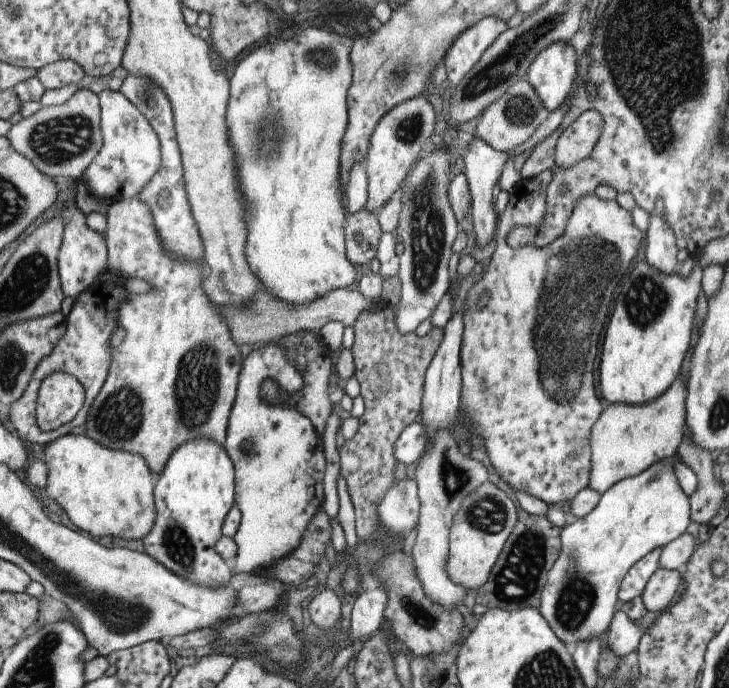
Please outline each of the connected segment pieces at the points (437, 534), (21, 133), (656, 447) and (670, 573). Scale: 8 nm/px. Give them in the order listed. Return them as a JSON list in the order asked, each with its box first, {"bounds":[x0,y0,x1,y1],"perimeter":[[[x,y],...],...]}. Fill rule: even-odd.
[{"bounds":[412,309,487,609],"perimeter":[[[462,309],[452,313],[442,326],[440,340],[433,358],[424,374],[421,399],[421,424],[426,430],[428,445],[422,457],[413,468],[413,479],[417,485],[419,508],[416,536],[412,546],[412,561],[423,592],[438,605],[446,609],[462,608],[461,601],[465,589],[456,585],[448,576],[444,567],[448,555],[448,534],[453,513],[460,507],[464,496],[472,493],[479,483],[487,481],[485,467],[466,453],[457,449],[457,440],[452,436],[452,426],[459,420],[460,390],[460,346],[462,339]]]},{"bounds":[5,89,102,180],"perimeter":[[[77,89],[63,104],[41,107],[35,114],[11,125],[5,138],[48,177],[63,176],[77,180],[102,145],[98,95],[91,89]]]},{"bounds":[587,375,686,494],"perimeter":[[[681,375],[657,398],[640,405],[608,403],[591,427],[587,439],[590,473],[587,487],[601,494],[619,479],[632,477],[648,466],[677,455],[684,432],[686,384]]]},{"bounds":[640,567,679,612],"perimeter":[[[659,567],[645,583],[640,594],[642,604],[649,612],[661,612],[669,606],[677,584],[679,584],[679,571]]]}]

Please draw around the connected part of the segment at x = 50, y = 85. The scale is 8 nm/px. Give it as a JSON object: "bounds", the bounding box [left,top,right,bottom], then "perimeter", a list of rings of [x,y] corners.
{"bounds":[36,61,84,89],"perimeter":[[[73,61],[49,63],[36,71],[36,77],[45,89],[58,89],[60,86],[77,84],[84,75],[81,66]]]}

